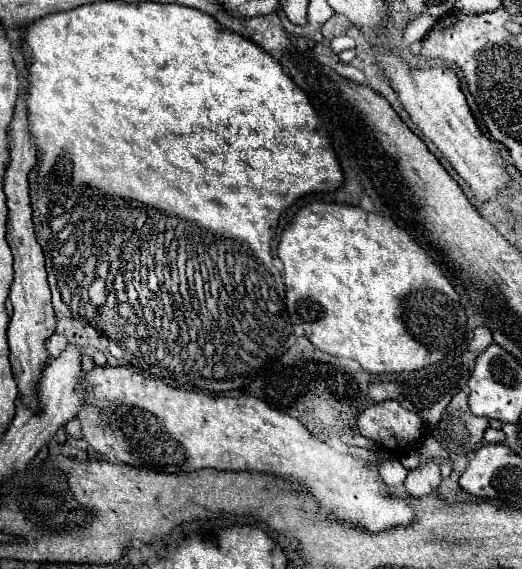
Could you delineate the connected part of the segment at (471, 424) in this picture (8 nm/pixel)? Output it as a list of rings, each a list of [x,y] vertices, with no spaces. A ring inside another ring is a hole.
[[[459,392],[453,396],[451,406],[447,408],[447,416],[441,422],[441,428],[449,432],[445,434],[447,450],[457,456],[467,456],[475,452],[475,448],[483,442],[483,434],[489,428],[489,420],[471,414],[467,406],[467,396],[461,396]],[[449,416],[455,416],[457,422],[449,422]]]

